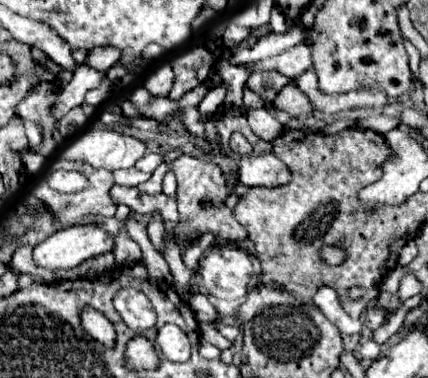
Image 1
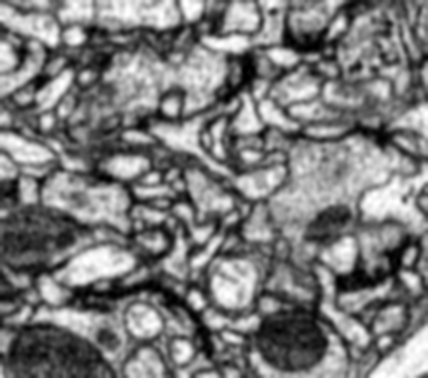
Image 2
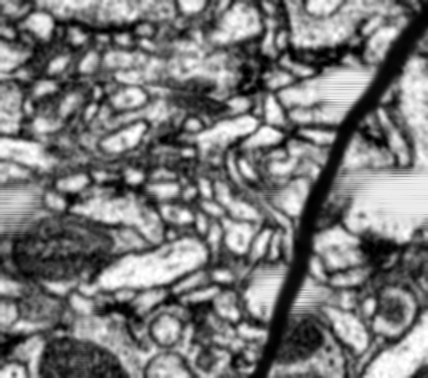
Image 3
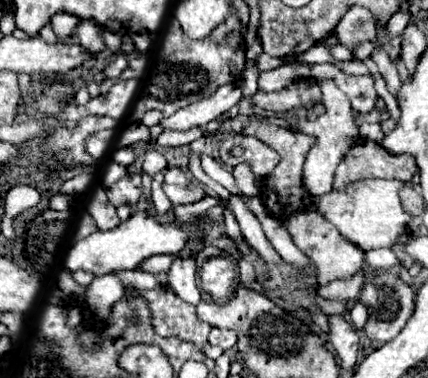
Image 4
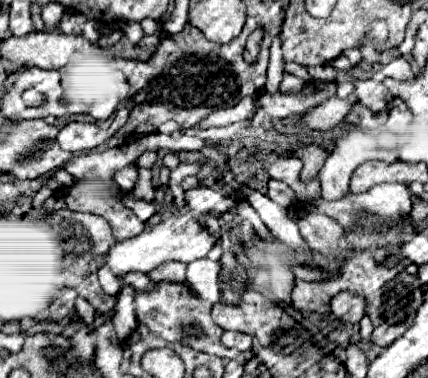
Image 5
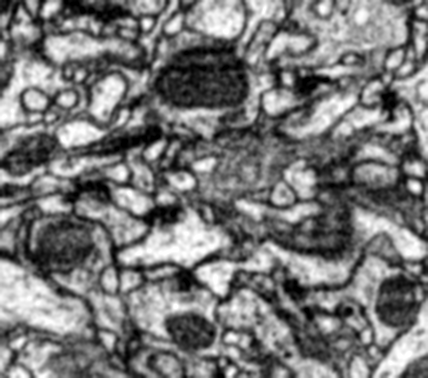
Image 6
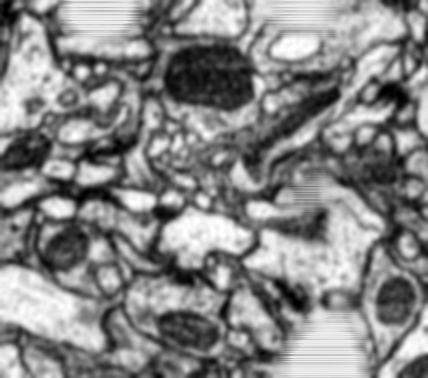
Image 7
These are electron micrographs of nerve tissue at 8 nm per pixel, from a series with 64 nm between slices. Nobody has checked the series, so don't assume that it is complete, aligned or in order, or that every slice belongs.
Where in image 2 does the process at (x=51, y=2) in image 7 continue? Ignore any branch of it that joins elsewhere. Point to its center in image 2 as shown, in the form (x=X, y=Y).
(x=42, y=26)

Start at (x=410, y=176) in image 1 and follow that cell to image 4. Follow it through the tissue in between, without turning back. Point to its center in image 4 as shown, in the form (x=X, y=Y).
(x=371, y=214)

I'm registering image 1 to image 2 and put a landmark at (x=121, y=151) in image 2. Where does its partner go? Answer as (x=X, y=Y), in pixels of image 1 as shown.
(x=111, y=138)

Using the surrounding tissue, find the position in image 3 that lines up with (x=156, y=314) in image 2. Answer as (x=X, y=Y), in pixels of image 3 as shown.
(x=178, y=322)

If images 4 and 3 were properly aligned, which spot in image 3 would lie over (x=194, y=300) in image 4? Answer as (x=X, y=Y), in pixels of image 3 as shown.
(x=236, y=316)

